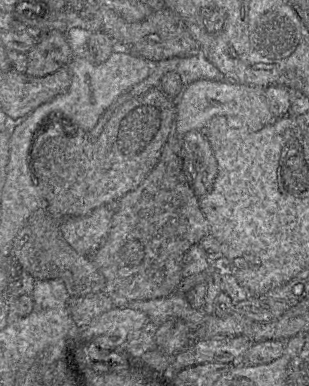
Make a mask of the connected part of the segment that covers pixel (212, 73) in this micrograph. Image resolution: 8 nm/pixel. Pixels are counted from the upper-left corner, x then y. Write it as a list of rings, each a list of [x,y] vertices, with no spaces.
[[[200,51],[181,57],[176,72],[180,75],[184,87],[200,79],[213,81],[225,80],[225,76]]]

